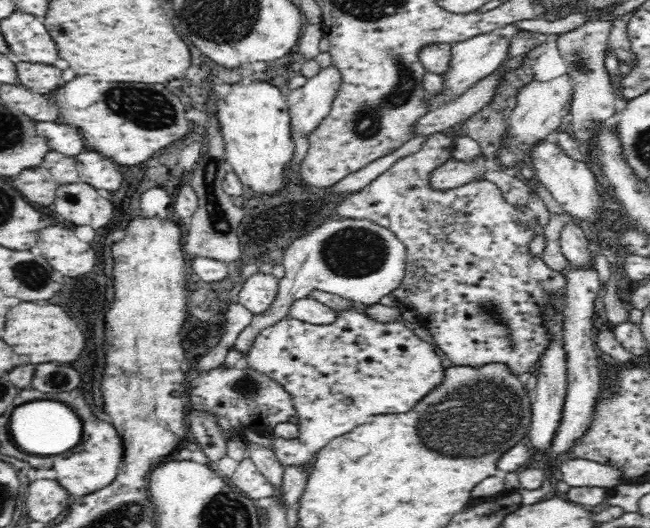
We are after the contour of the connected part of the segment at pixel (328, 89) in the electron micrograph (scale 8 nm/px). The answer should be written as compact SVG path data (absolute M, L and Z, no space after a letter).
M330 66L321 69L316 76L286 97L292 140L309 137L318 128L318 124L330 112L340 85L338 69Z

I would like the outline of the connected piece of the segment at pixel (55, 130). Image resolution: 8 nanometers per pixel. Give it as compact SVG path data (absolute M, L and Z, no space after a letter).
M38 121L37 133L46 139L50 150L58 151L66 156L76 156L84 152L84 140L80 138L78 130L66 124L56 122Z

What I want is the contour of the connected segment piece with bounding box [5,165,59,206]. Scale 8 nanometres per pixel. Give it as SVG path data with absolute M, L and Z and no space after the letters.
M41 165L36 168L26 168L17 176L5 180L13 188L20 190L21 196L26 198L26 201L42 204L42 206L54 204L56 190L59 188L52 174Z

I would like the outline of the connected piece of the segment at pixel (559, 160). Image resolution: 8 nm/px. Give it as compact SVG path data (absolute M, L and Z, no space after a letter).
M548 139L539 140L529 148L530 160L532 160L532 168L538 176L540 183L554 197L554 200L560 203L560 206L570 216L578 220L600 220L602 214L602 204L598 196L598 188L596 188L596 175L593 170L571 156L568 156L564 149L558 144Z

